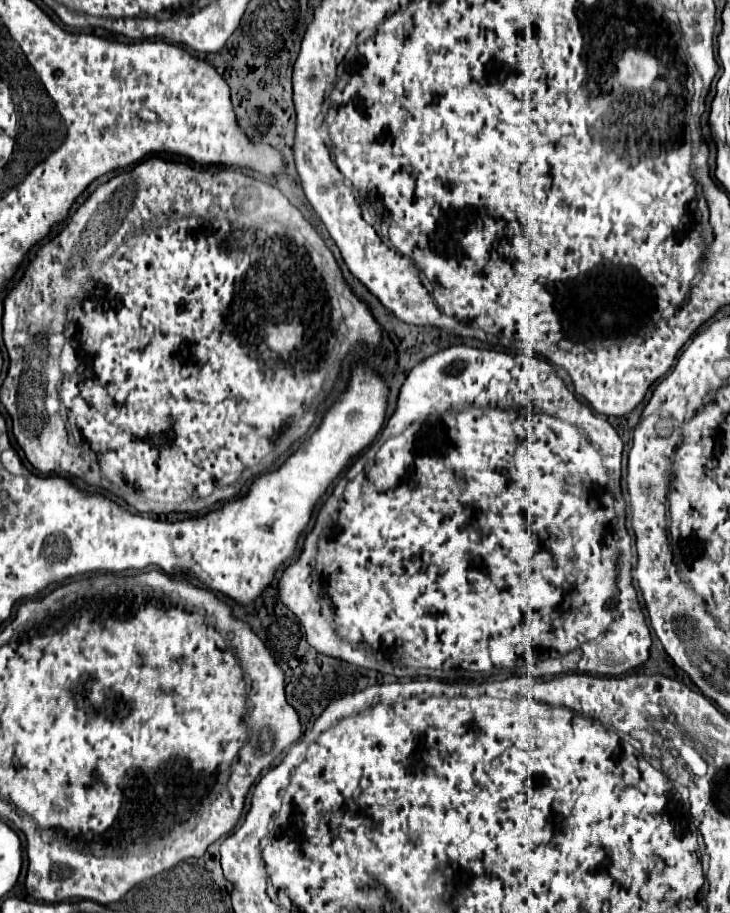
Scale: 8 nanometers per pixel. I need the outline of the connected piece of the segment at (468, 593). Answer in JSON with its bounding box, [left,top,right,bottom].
[277,345,651,681]

